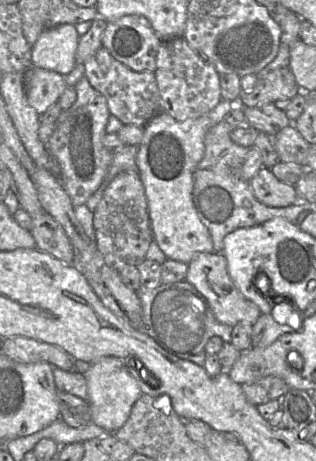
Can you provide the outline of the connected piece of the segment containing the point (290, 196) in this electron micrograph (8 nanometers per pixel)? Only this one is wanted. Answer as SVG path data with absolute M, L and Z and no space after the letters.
M262 167L249 181L255 198L269 207L287 207L298 201L295 185L278 180L271 170Z

